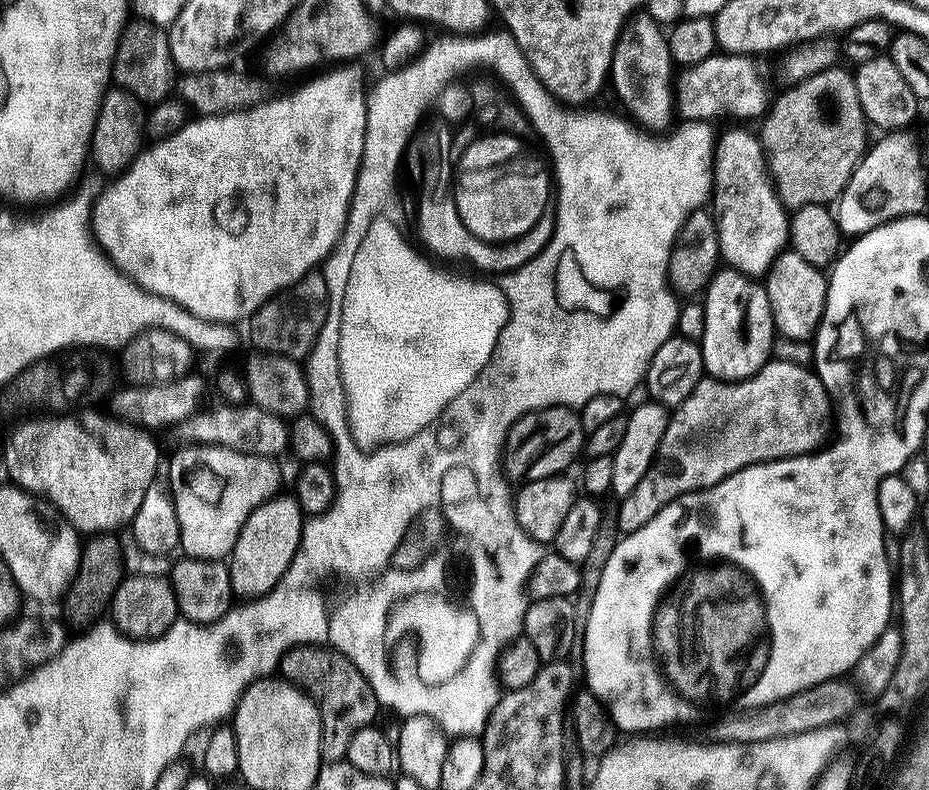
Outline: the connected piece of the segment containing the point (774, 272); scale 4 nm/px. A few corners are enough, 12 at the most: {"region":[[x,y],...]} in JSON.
{"region":[[785,250],[763,281],[772,327],[811,341],[828,276]]}

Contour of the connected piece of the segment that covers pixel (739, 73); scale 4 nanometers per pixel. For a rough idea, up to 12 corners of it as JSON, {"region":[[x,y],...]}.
{"region":[[713,54],[685,69],[676,110],[711,121],[732,103],[759,119],[769,98],[749,55]]}

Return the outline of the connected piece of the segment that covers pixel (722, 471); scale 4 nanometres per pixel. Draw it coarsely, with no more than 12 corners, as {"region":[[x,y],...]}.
{"region":[[815,371],[702,378],[619,501],[621,533],[751,464],[821,447]]}

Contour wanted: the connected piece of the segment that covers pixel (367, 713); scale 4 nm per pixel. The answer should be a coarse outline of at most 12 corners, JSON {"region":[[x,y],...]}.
{"region":[[297,644],[279,675],[320,711],[320,758],[347,760],[378,701],[340,652]]}

